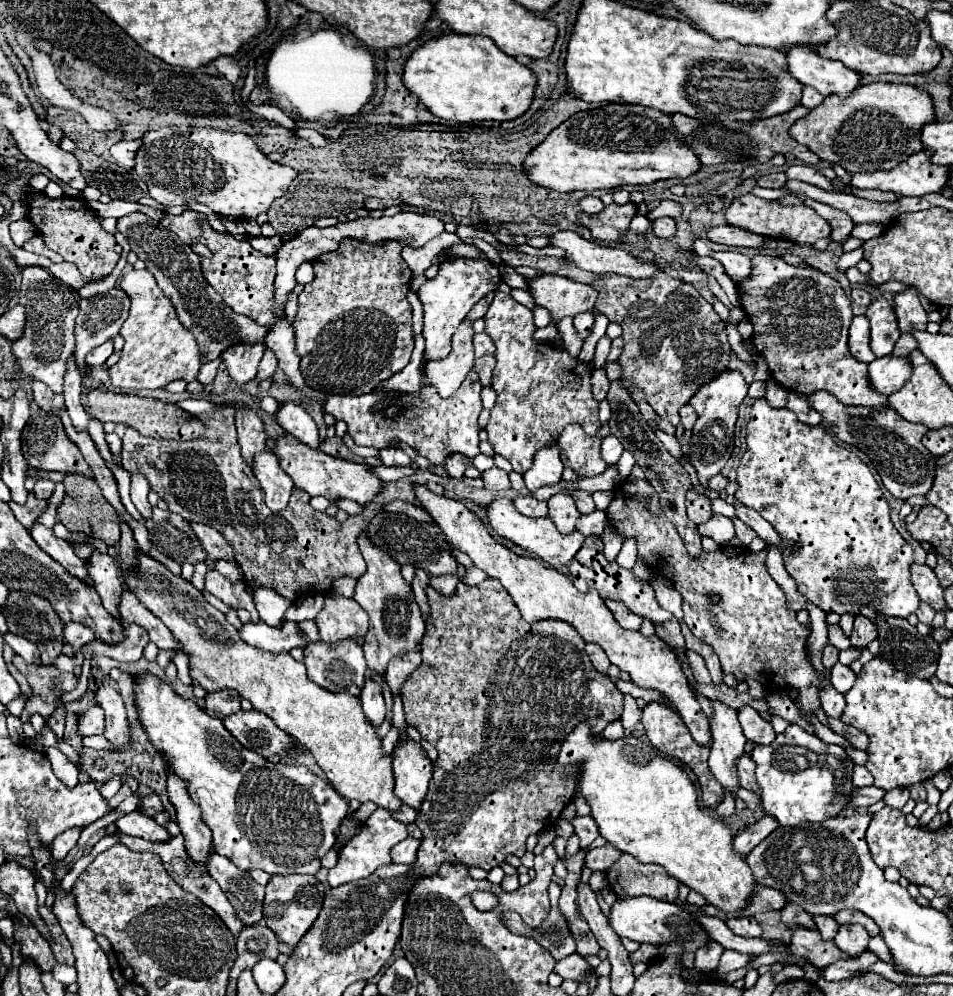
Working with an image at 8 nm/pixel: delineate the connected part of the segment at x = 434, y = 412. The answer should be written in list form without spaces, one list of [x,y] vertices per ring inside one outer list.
[[[470,372],[462,386],[450,396],[440,398],[438,392],[434,392],[432,386],[422,386],[422,392],[418,396],[414,394],[388,394],[392,398],[392,404],[372,414],[372,406],[378,400],[378,394],[362,394],[362,396],[328,396],[328,402],[324,404],[324,410],[332,414],[336,420],[344,420],[348,424],[348,432],[352,434],[354,442],[358,446],[372,446],[372,448],[386,448],[392,440],[406,442],[414,450],[418,450],[422,456],[430,460],[434,466],[432,472],[446,476],[444,472],[444,460],[450,454],[464,454],[464,456],[476,456],[480,454],[478,448],[478,414],[482,410],[480,402],[480,390],[482,384],[478,380],[476,372]]]

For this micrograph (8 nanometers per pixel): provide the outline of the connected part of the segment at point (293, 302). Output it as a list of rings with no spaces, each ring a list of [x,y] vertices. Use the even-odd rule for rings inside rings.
[[[298,283],[288,295],[288,303],[286,305],[285,312],[287,314],[287,321],[291,324],[294,322],[298,310],[298,295],[302,292],[303,289],[304,285]]]

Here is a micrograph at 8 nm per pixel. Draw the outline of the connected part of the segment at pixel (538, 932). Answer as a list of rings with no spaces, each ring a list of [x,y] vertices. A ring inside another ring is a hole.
[[[552,882],[550,888],[548,888],[548,894],[550,894],[552,910],[550,910],[548,918],[542,922],[542,926],[532,930],[530,936],[534,940],[538,940],[546,950],[550,950],[556,960],[560,960],[560,958],[576,952],[576,944],[574,944],[572,936],[570,936],[566,920],[560,916],[558,906],[556,906],[558,898],[560,898],[560,886],[556,882]]]

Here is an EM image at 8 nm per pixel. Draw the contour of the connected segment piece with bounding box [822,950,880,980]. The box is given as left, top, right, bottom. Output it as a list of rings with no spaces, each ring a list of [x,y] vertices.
[[[866,950],[866,952],[862,952],[860,956],[856,956],[856,958],[842,958],[842,960],[838,960],[838,962],[834,962],[834,964],[830,964],[824,972],[822,972],[822,976],[826,978],[826,980],[848,980],[848,978],[854,978],[858,972],[864,972],[864,970],[868,970],[872,964],[876,964],[880,958],[874,954],[874,952],[870,952],[870,950]]]

